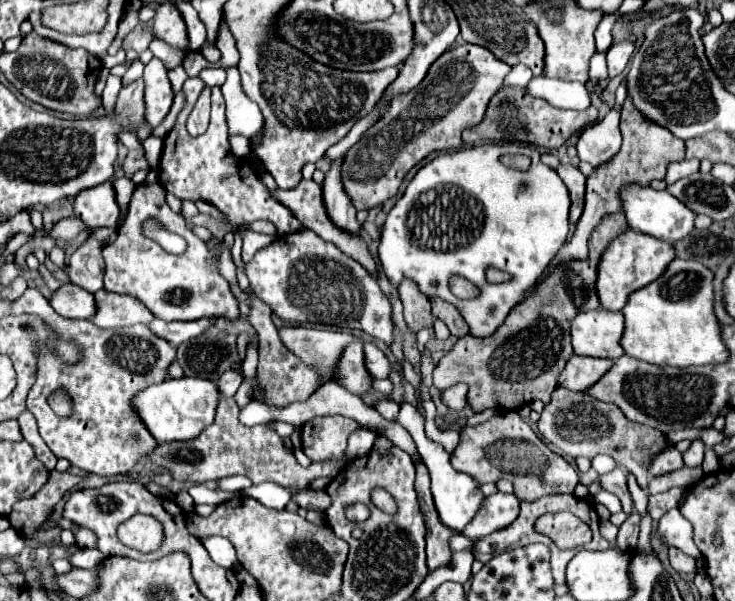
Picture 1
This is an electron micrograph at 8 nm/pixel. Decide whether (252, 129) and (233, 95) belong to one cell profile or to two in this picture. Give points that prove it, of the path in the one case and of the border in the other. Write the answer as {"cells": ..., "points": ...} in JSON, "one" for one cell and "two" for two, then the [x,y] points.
{"cells":"one","points":[[237,112]]}

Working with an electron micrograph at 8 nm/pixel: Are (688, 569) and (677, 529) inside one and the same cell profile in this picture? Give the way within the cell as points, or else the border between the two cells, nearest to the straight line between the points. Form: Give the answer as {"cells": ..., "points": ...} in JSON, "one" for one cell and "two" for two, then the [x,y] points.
{"cells":"two","points":[[669,546],[679,548],[680,550],[683,550],[686,555],[689,555],[690,557],[696,559]]}

